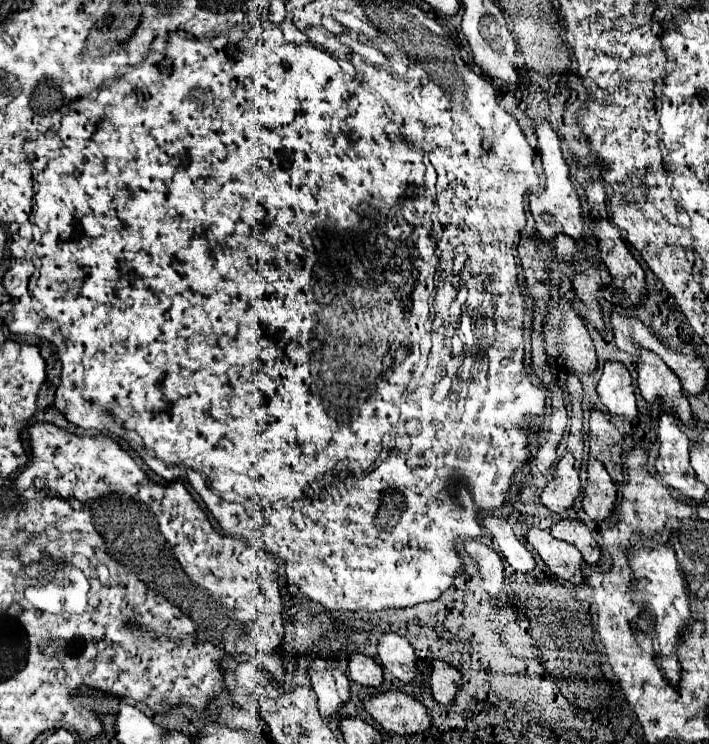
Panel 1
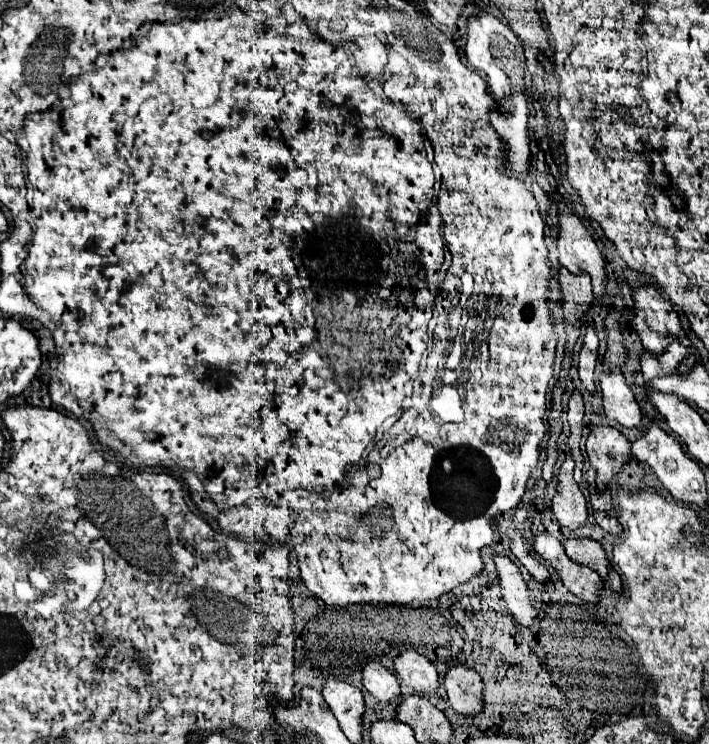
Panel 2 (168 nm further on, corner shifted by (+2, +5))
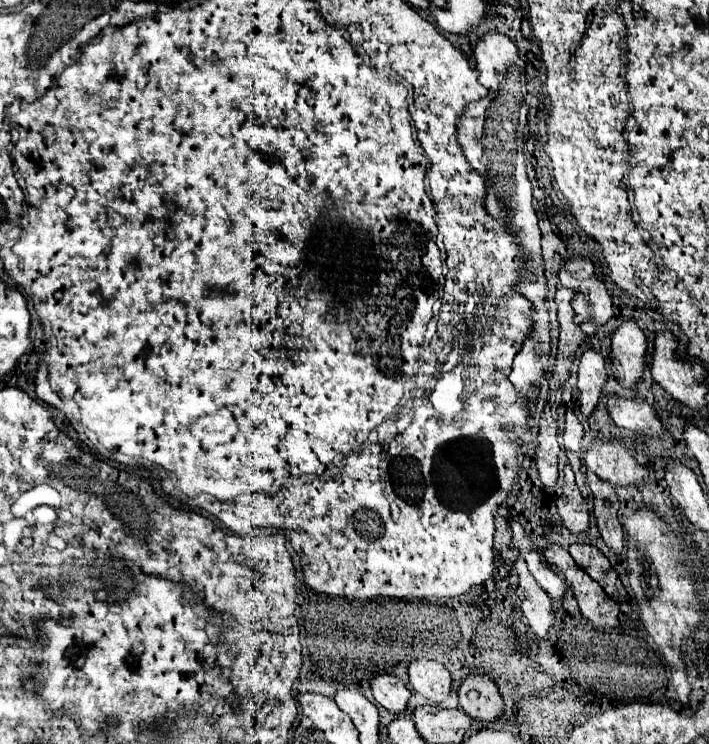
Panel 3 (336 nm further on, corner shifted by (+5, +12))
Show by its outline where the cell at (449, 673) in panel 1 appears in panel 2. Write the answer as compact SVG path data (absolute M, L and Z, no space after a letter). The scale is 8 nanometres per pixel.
M455 665L447 671L443 677L443 687L449 699L449 705L463 715L475 715L481 711L483 701L481 701L481 691L483 683L477 671Z

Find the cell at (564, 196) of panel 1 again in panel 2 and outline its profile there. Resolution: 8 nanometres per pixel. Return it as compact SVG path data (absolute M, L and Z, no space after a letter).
M559 201L557 221L559 221L559 235L555 239L555 247L559 251L559 263L567 267L571 273L587 271L591 275L595 295L597 297L603 295L607 281L605 261L589 229L577 215L571 213L565 201Z

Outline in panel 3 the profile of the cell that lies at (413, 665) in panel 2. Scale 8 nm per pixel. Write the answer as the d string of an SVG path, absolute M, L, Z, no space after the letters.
M418 660L412 662L408 668L412 688L432 702L444 702L450 694L452 674L438 662L432 660Z

